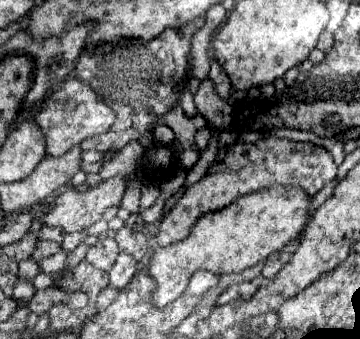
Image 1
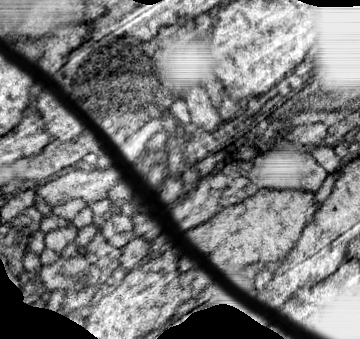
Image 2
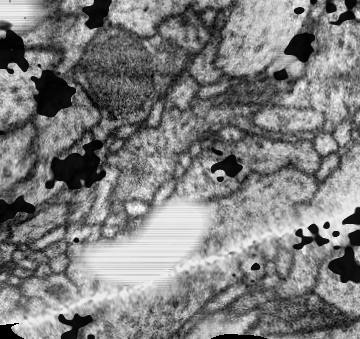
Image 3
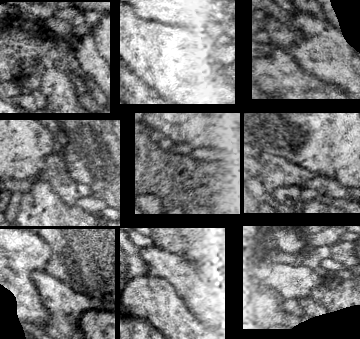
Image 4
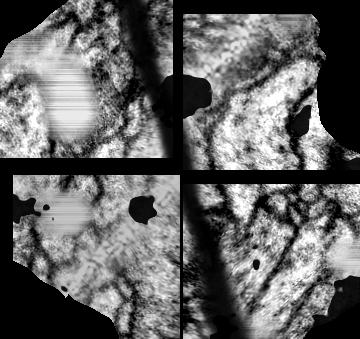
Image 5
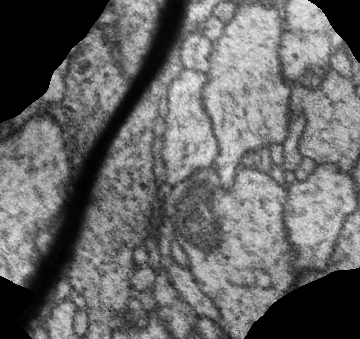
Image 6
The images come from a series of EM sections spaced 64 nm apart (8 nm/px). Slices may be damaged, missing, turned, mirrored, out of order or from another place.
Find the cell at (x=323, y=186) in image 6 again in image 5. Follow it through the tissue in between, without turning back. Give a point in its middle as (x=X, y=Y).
(x=322, y=246)

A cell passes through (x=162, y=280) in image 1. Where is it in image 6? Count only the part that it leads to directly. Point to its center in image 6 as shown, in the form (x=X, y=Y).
(x=250, y=105)

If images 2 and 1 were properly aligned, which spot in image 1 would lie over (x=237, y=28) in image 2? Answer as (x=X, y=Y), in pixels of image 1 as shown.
(x=251, y=18)

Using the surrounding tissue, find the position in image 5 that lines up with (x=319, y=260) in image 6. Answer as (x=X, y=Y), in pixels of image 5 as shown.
(x=296, y=305)

